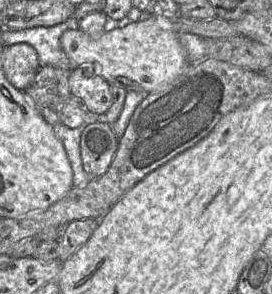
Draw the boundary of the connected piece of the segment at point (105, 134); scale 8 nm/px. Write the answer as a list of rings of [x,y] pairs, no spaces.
[[[96,122],[84,127],[80,138],[82,165],[89,180],[102,176],[111,165],[118,149],[119,139],[112,125]]]

